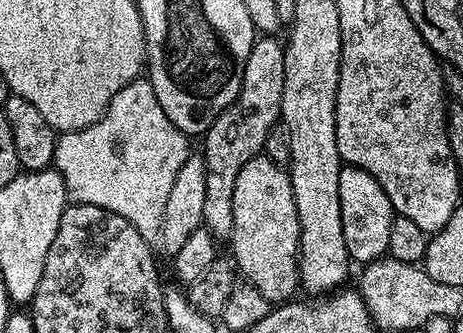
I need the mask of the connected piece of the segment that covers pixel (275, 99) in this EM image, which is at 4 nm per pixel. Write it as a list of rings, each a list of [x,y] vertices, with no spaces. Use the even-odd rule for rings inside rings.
[[[262,34],[255,39],[252,50],[248,50],[248,62],[244,62],[244,74],[242,75],[242,81],[240,82],[240,94],[236,94],[236,98],[233,102],[221,112],[216,118],[216,122],[212,122],[210,129],[204,133],[206,149],[201,149],[200,152],[204,166],[206,167],[204,170],[204,218],[202,219],[202,223],[216,238],[229,238],[232,234],[232,190],[236,190],[236,178],[240,174],[240,169],[242,169],[249,160],[259,156],[262,152],[264,142],[268,138],[268,134],[274,128],[279,127],[282,118],[282,99],[284,98],[284,54],[286,53],[286,50],[283,41],[281,39],[277,40],[278,38],[279,37],[274,34]]]

